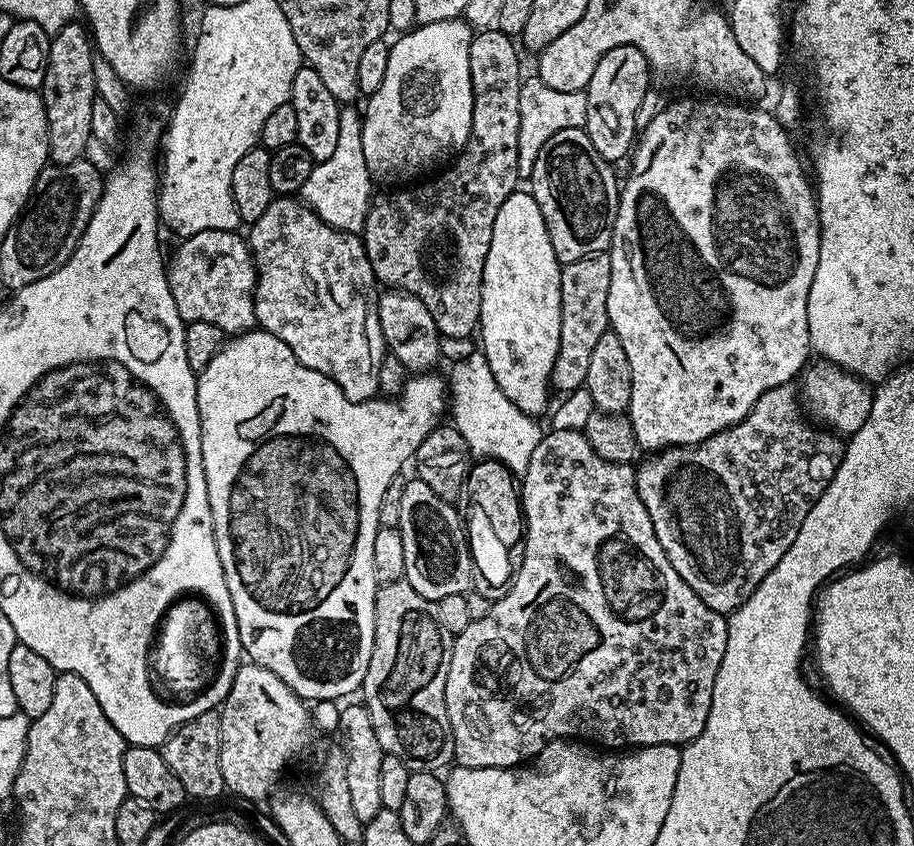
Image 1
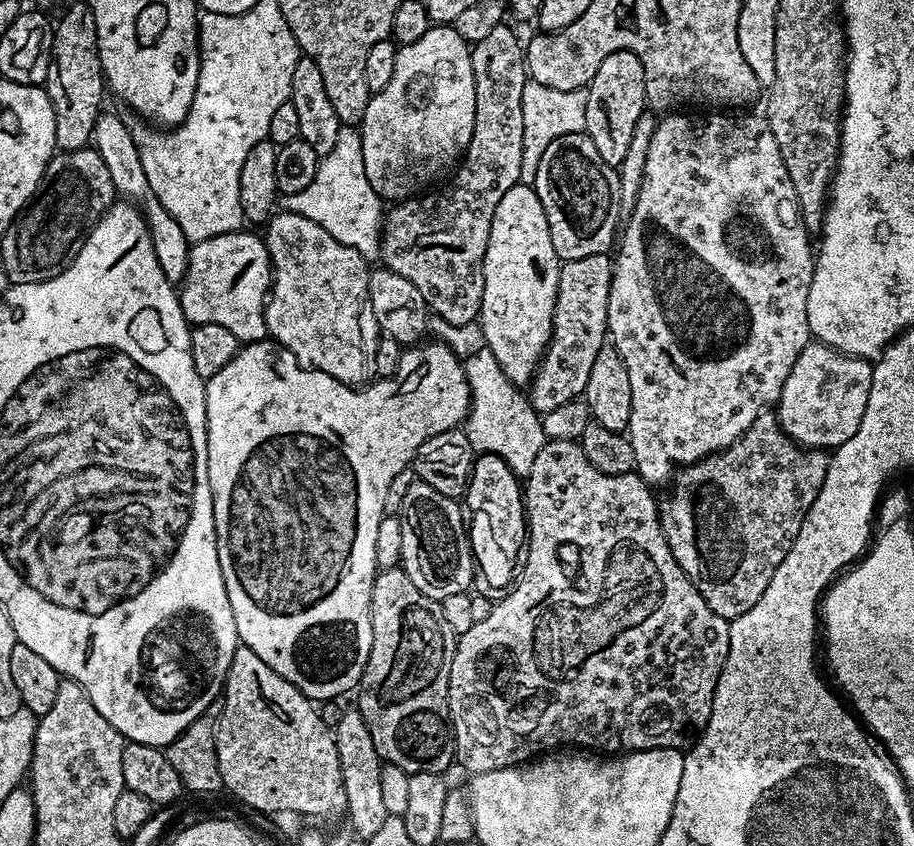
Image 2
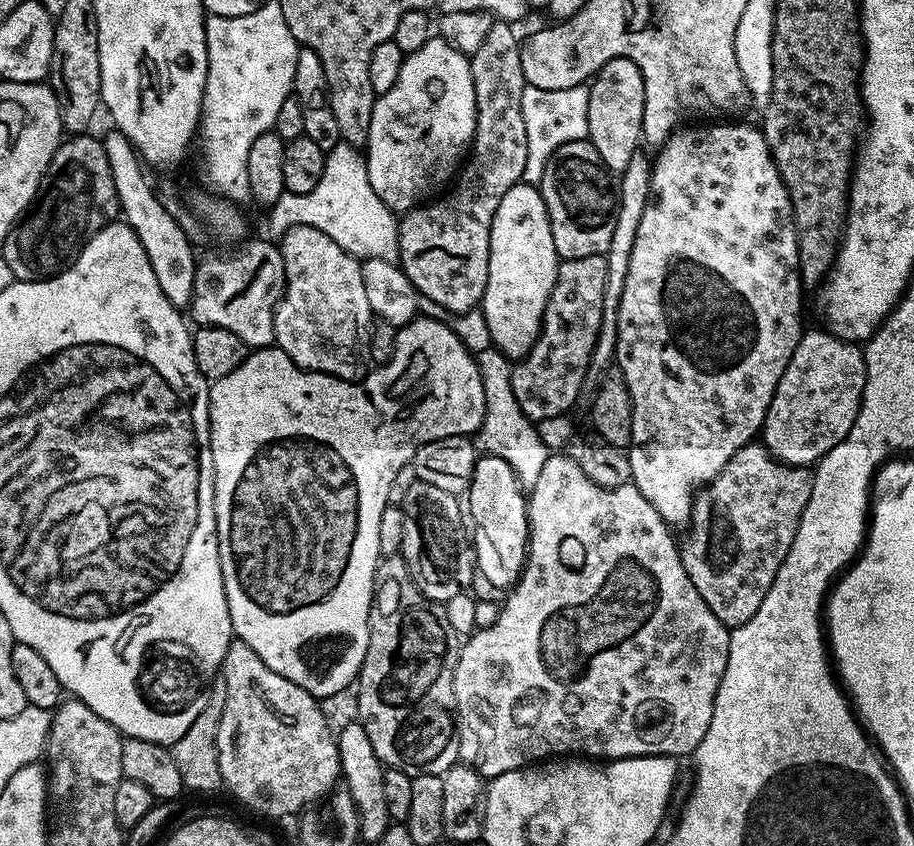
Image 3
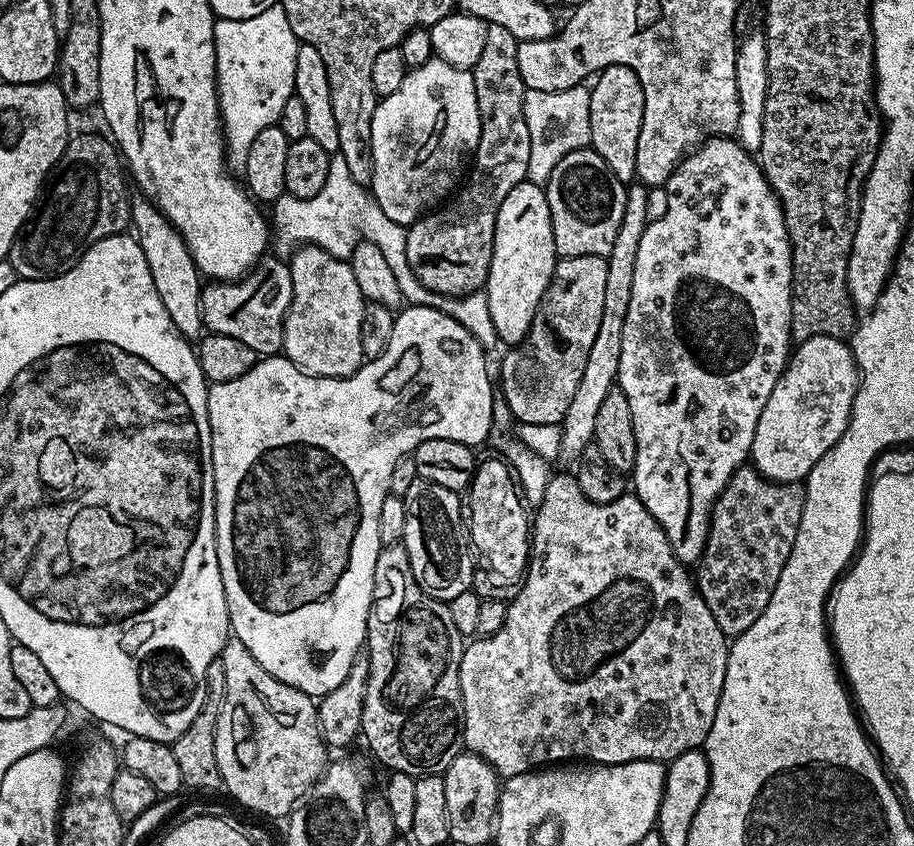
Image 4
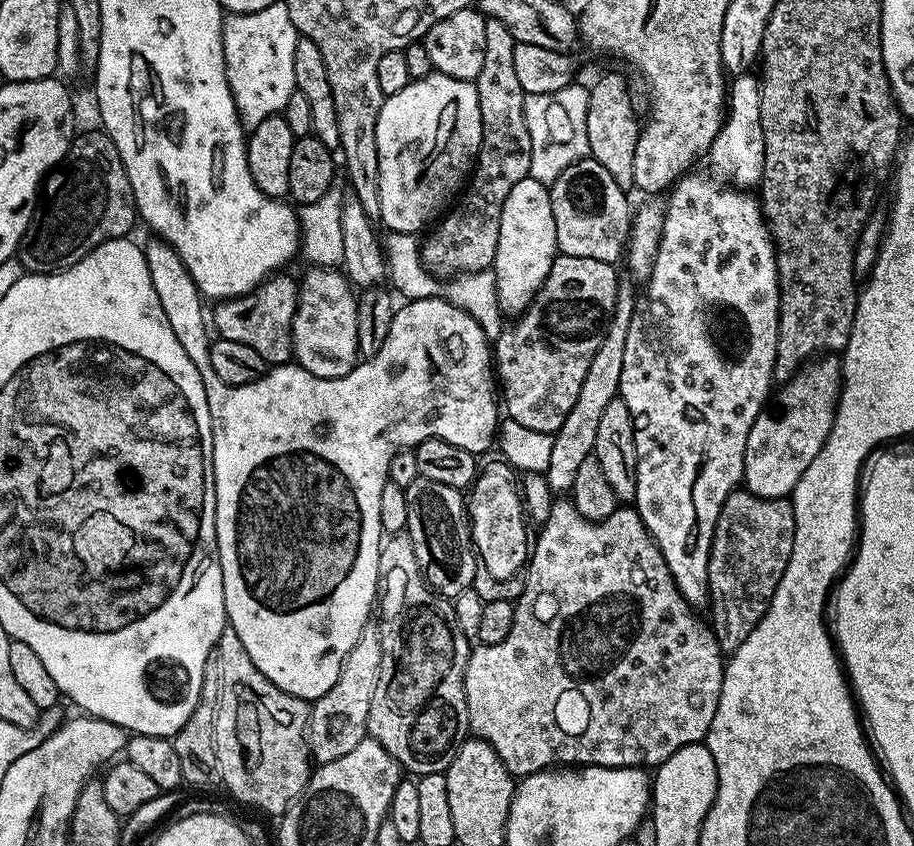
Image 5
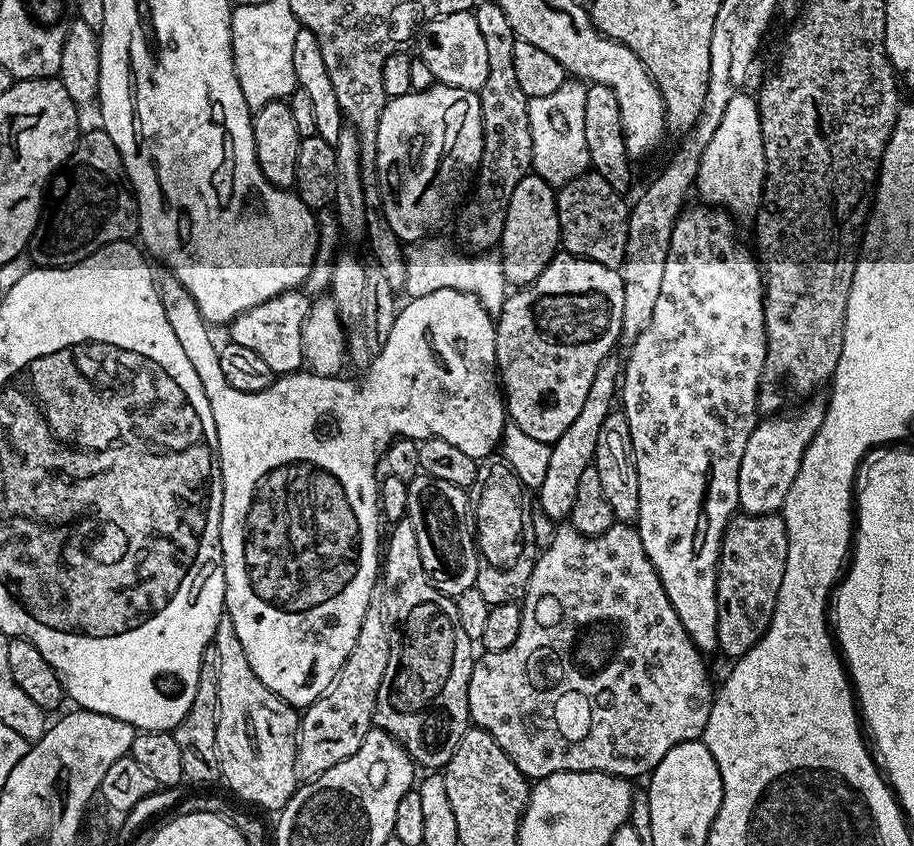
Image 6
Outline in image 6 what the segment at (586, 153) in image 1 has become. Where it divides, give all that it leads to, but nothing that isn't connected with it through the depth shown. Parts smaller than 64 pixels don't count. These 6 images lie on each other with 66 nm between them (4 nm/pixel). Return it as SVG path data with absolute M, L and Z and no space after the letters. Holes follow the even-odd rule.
M594 171L583 172L578 178L559 185L556 192L556 209L558 210L558 222L560 223L560 239L563 247L571 255L581 256L594 262L602 262L602 266L610 266L619 269L626 254L626 234L628 233L629 205L624 204L625 197L606 182Z

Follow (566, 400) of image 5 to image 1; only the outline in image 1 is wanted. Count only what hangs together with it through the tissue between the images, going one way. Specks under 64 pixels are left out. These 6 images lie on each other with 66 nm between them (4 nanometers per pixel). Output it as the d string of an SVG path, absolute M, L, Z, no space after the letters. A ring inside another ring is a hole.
M595 252L578 262L570 262L560 269L562 286L562 330L558 358L554 358L551 387L567 394L584 387L590 357L598 338L610 330L608 323L608 295L610 294L610 258L607 252Z

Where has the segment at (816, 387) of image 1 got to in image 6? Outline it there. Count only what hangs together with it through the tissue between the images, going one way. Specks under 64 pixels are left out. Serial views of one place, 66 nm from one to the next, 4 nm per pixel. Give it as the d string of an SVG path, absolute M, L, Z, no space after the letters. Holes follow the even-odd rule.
M809 398L783 414L769 415L757 423L756 429L752 431L746 442L746 450L742 450L742 466L738 466L738 502L741 513L749 516L770 516L783 509L786 494L790 494L790 486L794 478L798 478L798 466L802 466L802 458L806 450L814 434L818 434L818 426L822 426L826 404L823 399L816 399Z

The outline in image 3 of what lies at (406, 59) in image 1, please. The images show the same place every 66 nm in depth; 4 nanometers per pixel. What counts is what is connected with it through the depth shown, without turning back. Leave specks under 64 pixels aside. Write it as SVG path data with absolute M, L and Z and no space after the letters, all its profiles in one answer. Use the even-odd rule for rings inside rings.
M431 38L420 50L405 55L402 71L398 73L398 82L394 82L386 94L376 97L370 118L366 159L370 175L373 181L378 182L379 194L389 210L397 214L410 212L425 203L431 197L428 196L431 192L439 193L457 175L462 157L471 149L475 134L476 99L472 61L453 44Z

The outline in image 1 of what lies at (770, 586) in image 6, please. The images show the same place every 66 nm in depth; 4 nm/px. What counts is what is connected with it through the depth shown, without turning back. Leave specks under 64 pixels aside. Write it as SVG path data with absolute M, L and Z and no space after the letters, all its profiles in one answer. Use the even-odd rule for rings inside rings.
M792 384L774 386L734 426L698 445L666 448L649 455L649 460L641 459L636 468L638 498L642 498L642 506L650 514L650 522L654 522L654 534L658 534L662 550L666 550L666 558L670 558L670 566L678 570L686 586L710 610L731 614L754 594L766 574L784 560L786 550L798 538L802 522L806 522L806 514L810 514L814 502L818 502L834 478L845 447L837 433L806 419Z

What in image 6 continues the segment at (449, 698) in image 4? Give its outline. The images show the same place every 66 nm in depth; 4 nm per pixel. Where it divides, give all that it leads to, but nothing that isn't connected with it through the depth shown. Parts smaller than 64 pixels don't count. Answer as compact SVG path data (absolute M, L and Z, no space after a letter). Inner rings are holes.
M402 519L390 531L382 556L390 662L386 662L386 674L378 686L374 724L396 739L421 769L440 770L450 762L470 727L468 683L474 641L466 638L466 630L458 622L455 599L439 592L422 566L412 523Z

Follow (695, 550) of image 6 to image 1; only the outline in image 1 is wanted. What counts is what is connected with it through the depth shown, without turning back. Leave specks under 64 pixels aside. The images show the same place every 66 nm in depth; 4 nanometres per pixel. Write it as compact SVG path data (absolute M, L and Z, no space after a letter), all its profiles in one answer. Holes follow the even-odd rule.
M700 98L704 100L676 100L665 103L664 109L646 126L646 130L639 133L634 147L630 153L632 160L632 169L628 172L628 177L623 177L622 187L620 190L620 201L618 202L618 214L614 222L612 231L612 247L608 249L607 254L610 258L610 294L608 295L608 323L610 330L618 334L618 339L626 350L626 358L630 361L630 374L632 375L632 397L628 403L626 413L629 420L634 426L636 443L641 449L652 448L648 450L663 450L677 446L695 446L702 443L706 438L734 426L766 394L766 390L774 390L774 386L783 384L792 384L803 373L810 357L813 355L812 343L810 342L810 322L808 321L808 299L810 298L810 286L814 282L814 270L818 270L818 254L820 253L820 213L816 207L816 197L814 195L813 185L810 178L804 174L804 168L800 165L800 160L796 157L796 152L792 149L792 144L788 141L785 125L776 119L771 111L763 112L760 106L749 106L744 102L725 102L720 98Z

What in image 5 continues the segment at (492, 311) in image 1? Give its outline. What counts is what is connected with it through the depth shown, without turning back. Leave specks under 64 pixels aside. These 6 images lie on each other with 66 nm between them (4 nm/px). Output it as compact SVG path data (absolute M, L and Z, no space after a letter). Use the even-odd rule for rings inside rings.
M528 175L514 186L514 190L510 190L506 206L502 206L498 250L490 269L496 276L498 302L505 317L519 317L521 312L528 309L542 282L546 282L550 266L556 261L557 255L554 210L550 206L549 185Z

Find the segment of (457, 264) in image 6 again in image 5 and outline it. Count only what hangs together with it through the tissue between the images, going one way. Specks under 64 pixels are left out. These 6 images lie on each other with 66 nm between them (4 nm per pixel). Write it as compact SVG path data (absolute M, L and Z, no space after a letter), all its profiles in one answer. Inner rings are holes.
M388 232L383 237L382 247L388 261L388 276L391 287L404 295L405 301L410 300L445 300L470 314L478 326L482 326L484 337L489 342L495 342L506 327L506 317L500 310L496 276L490 270L485 272L467 272L464 276L441 278L432 275L424 267L420 257L421 241L410 232Z

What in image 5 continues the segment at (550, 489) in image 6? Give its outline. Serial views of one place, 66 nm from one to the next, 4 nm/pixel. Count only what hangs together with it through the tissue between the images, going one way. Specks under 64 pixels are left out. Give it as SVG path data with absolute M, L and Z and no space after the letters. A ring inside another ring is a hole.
M628 278L618 279L618 298L614 302L614 314L608 319L608 327L604 330L602 346L598 346L598 354L590 361L590 370L586 370L586 379L582 382L582 390L578 390L578 399L570 414L566 414L566 422L552 436L554 450L550 454L550 466L546 473L548 484L553 493L571 493L574 478L582 461L593 455L594 438L598 438L598 421L611 400L617 399L622 378L622 357L626 350L626 330L630 330L630 318L638 307L638 290L633 281Z

